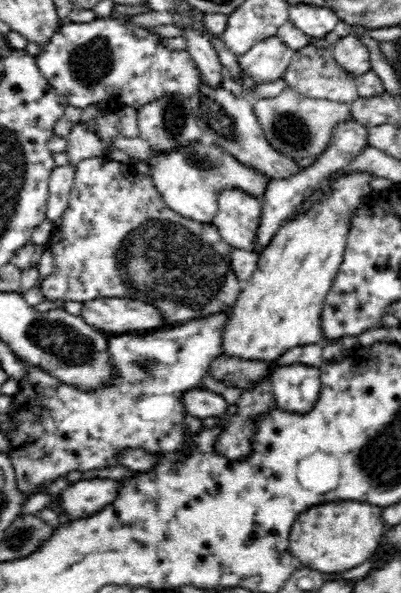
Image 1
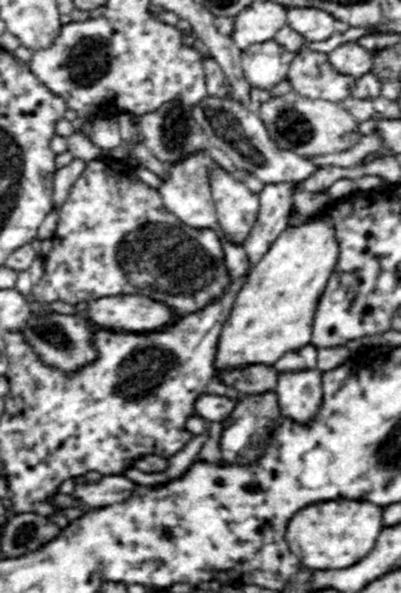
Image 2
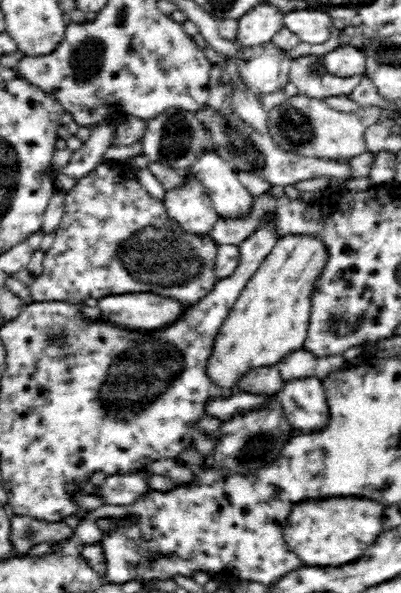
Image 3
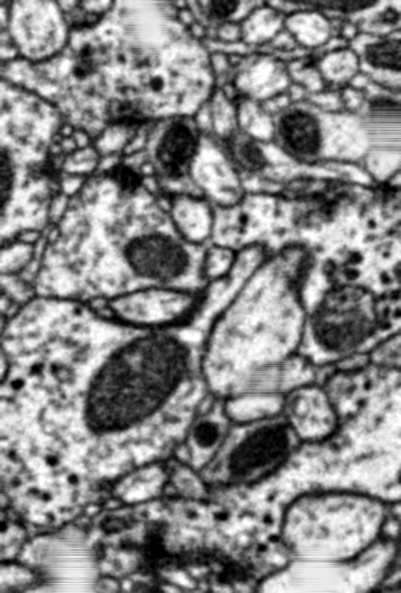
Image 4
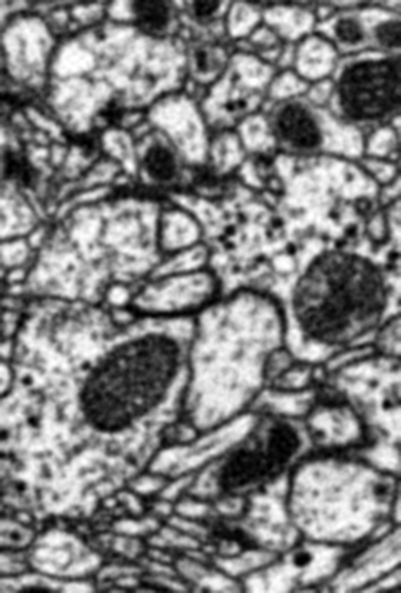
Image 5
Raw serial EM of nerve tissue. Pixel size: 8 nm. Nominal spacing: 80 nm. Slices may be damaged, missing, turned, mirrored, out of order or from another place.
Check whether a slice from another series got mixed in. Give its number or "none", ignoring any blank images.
none

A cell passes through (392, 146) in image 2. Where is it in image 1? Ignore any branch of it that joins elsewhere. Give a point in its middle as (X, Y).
(390, 139)

